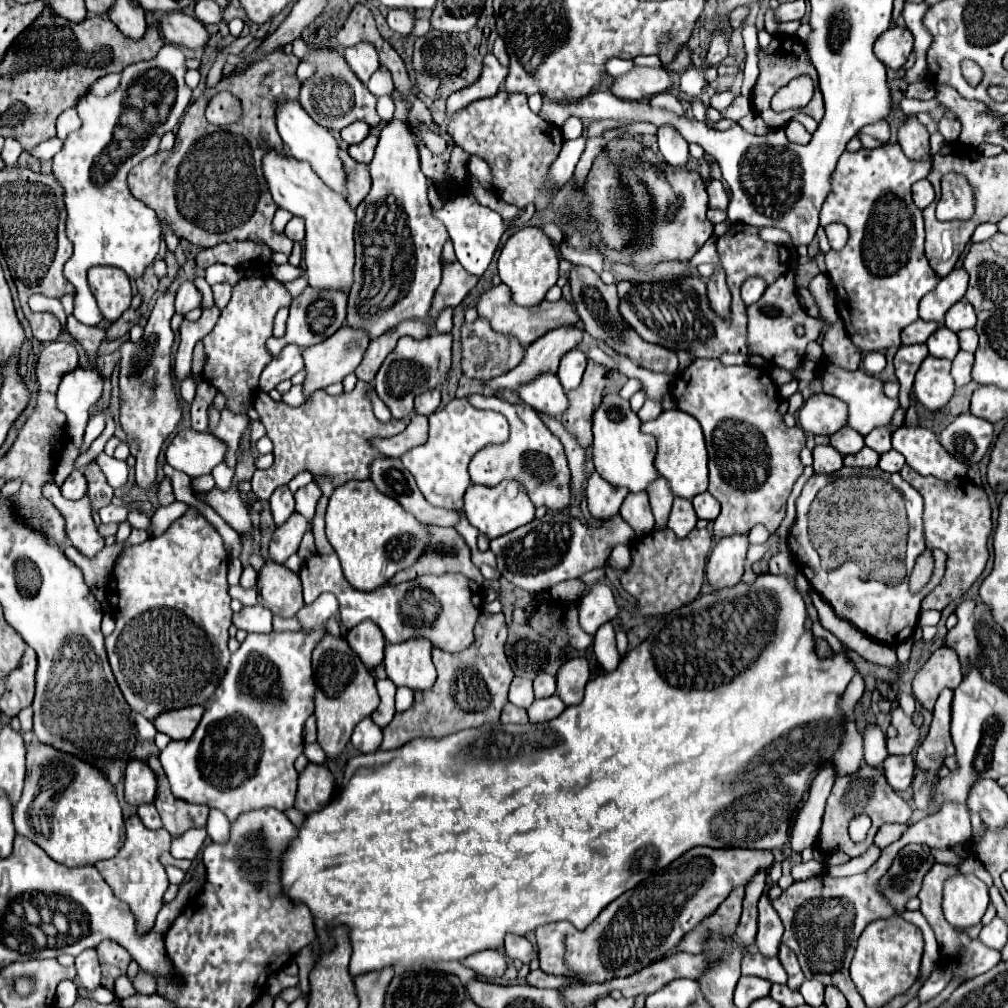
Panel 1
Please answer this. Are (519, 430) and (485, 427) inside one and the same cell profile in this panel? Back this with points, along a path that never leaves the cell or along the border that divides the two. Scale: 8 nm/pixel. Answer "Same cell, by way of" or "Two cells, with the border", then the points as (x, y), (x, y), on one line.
Two cells, with the border (471, 404), (478, 410), (495, 410), (503, 414), (509, 424), (509, 436), (504, 443), (488, 444), (481, 447), (481, 450), (476, 453)

